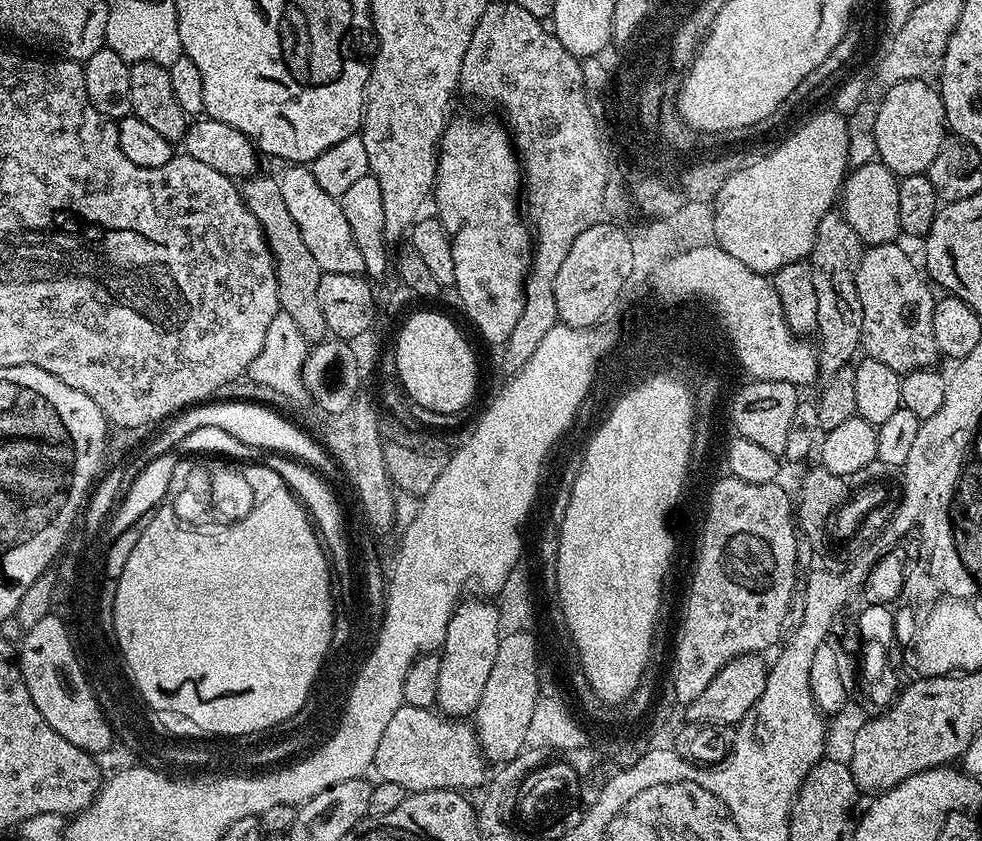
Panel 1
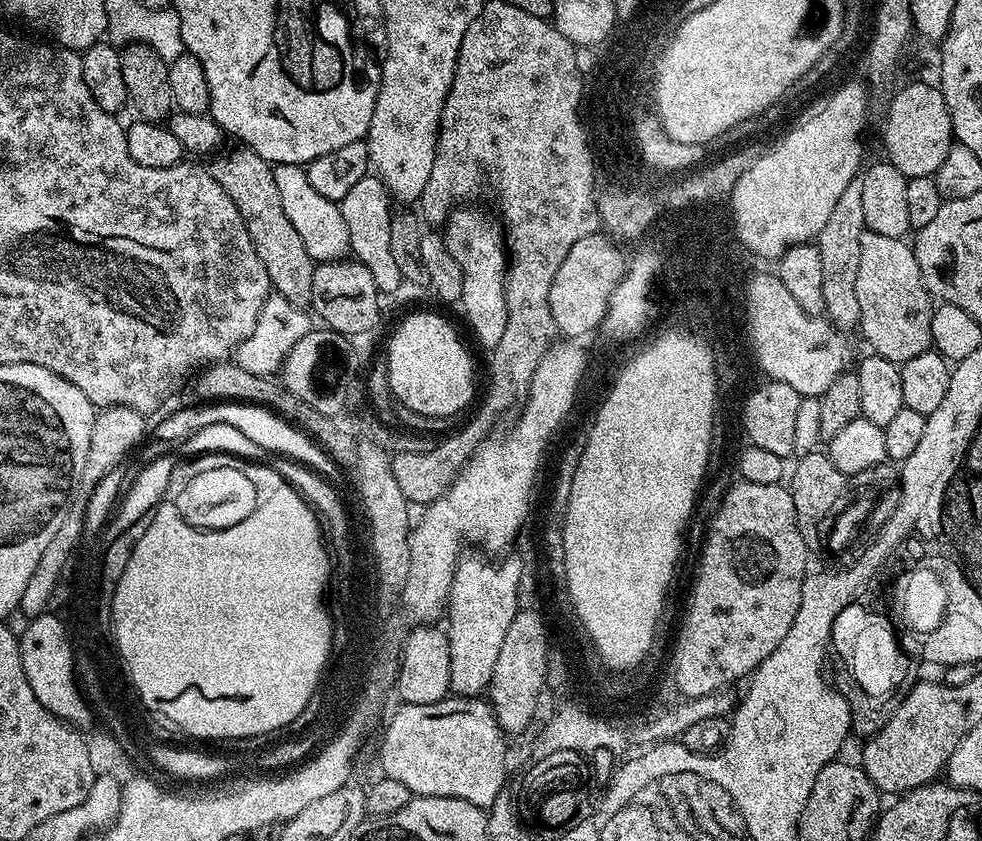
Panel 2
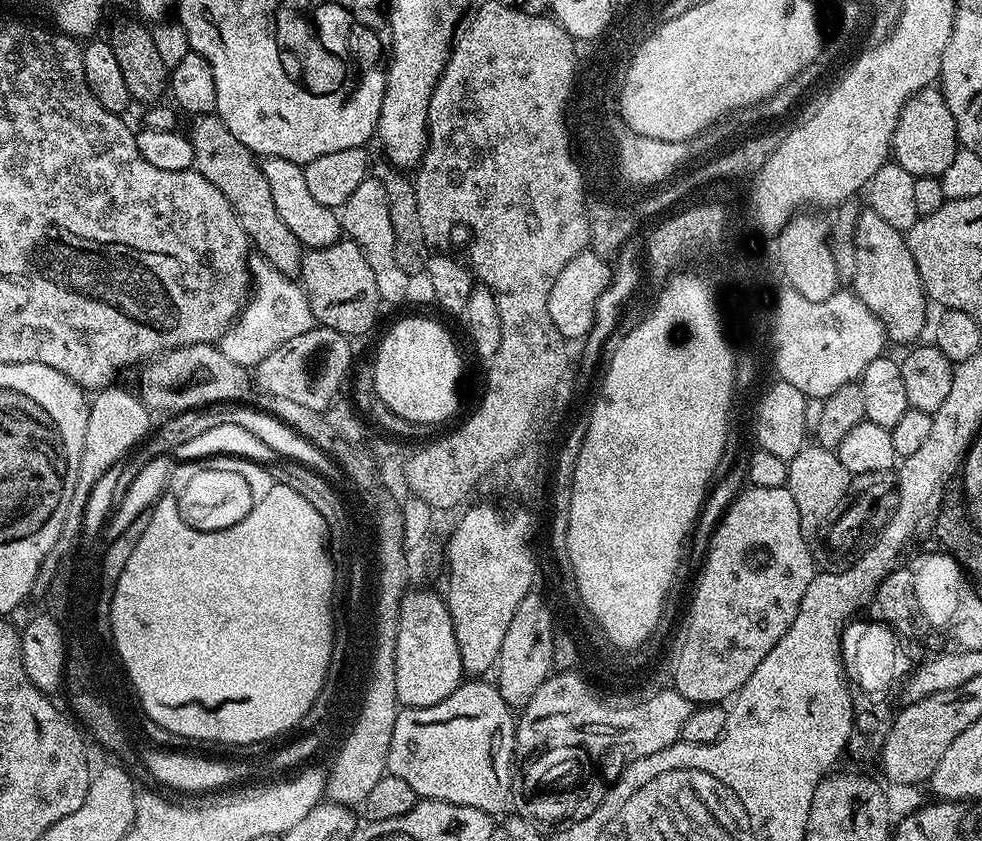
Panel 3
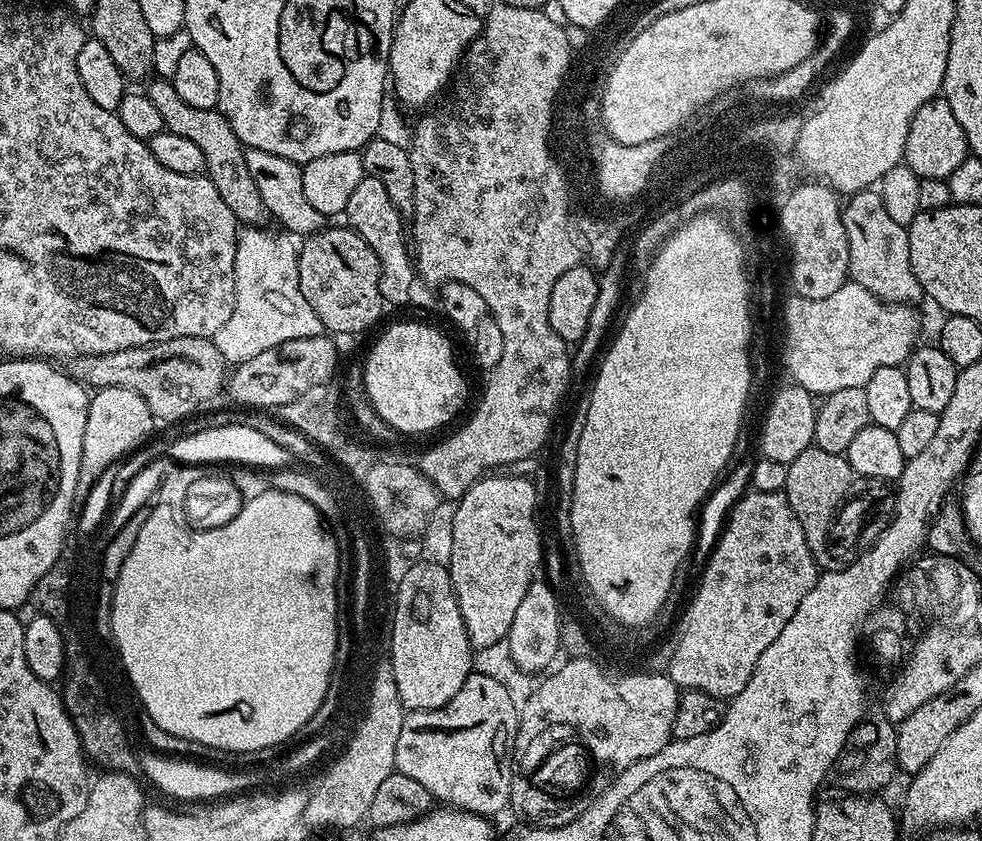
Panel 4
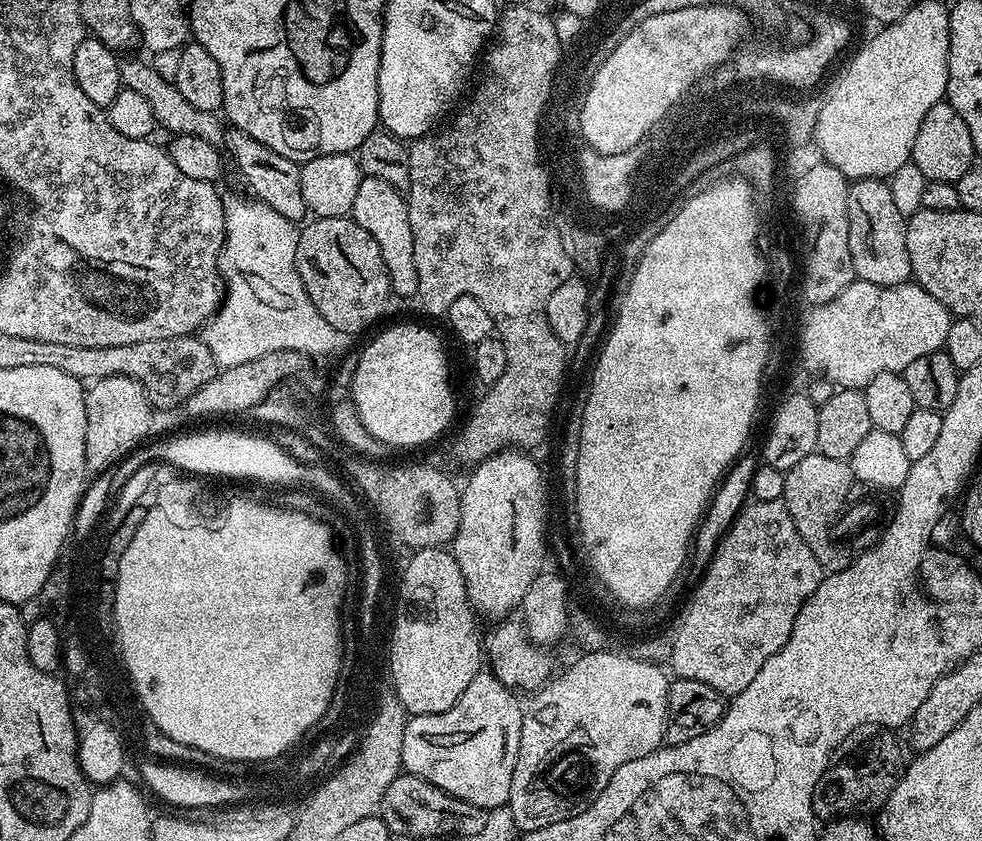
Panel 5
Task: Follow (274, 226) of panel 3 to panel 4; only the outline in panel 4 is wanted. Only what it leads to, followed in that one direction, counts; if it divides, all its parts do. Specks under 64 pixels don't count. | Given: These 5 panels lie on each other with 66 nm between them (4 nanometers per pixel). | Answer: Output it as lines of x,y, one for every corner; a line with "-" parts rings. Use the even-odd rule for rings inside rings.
152,78
147,81
146,95
155,109
162,114
162,122
165,129
174,134
182,134
182,138
190,138
198,150
202,150
204,159
204,172
208,180
218,186
218,194
222,194
222,202
230,206
237,221
244,226
260,226
265,223
268,211
262,200
262,194
258,192
258,182
250,174
246,166
245,147
241,144
238,134
230,126
228,119
220,113
219,107
198,110
198,106
189,106
182,102
174,90
171,79

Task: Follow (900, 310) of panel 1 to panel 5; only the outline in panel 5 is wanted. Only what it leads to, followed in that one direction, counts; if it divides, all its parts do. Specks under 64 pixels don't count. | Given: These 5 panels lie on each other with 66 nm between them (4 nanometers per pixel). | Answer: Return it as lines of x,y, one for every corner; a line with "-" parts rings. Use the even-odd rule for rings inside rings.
883,179
853,180
849,183
848,225
855,279
874,282
878,286
894,286
905,283
912,276
910,254
906,250
906,224
898,214
898,206
894,206
894,198

